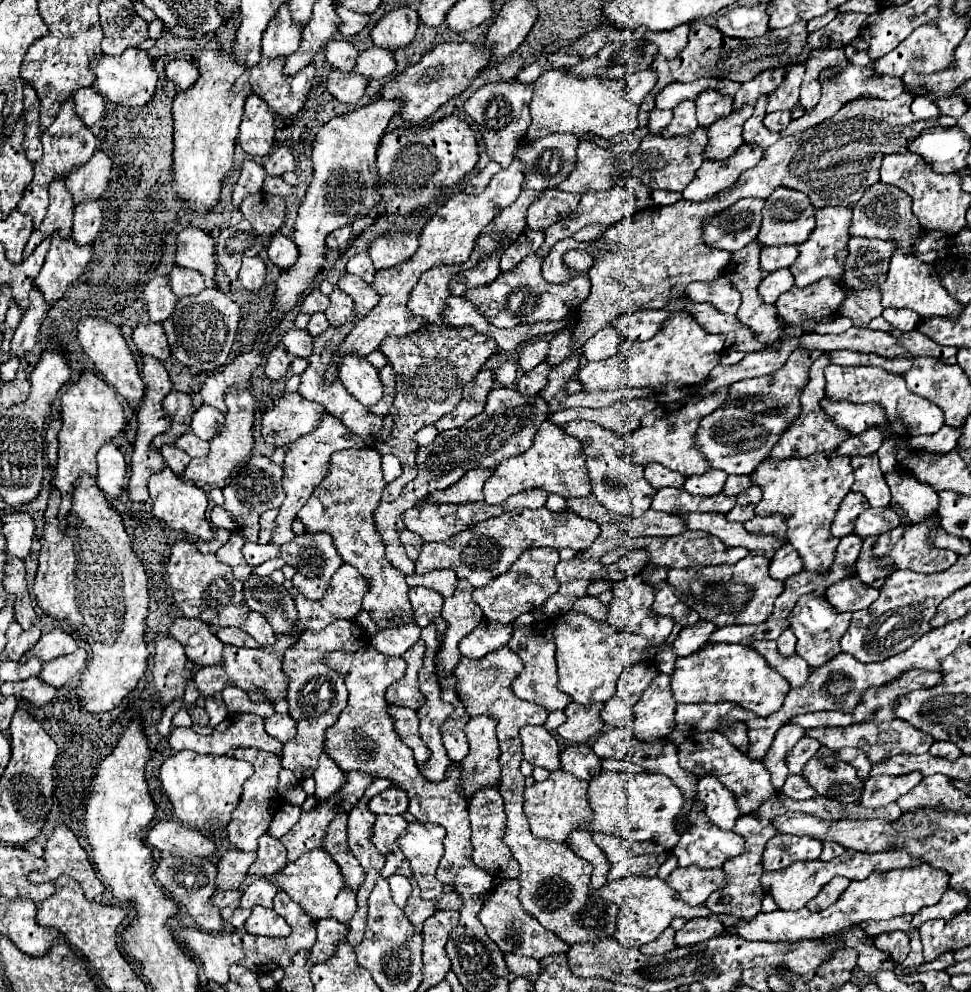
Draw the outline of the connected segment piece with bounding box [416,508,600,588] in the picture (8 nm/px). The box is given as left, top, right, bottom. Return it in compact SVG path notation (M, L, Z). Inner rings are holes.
M548 508L538 510L512 510L504 512L502 516L484 520L474 528L462 530L454 538L446 542L428 542L422 546L422 554L416 560L416 572L426 574L434 568L452 568L458 578L468 580L474 588L484 586L492 578L506 572L524 550L552 546L552 548L572 548L572 550L586 550L598 538L600 526L592 520L582 520L570 510L550 512Z

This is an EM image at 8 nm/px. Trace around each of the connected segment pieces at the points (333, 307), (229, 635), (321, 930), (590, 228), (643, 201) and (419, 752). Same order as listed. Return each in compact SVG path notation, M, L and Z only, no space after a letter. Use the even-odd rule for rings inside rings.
M338 288L330 294L330 306L326 308L326 318L332 326L344 326L354 320L354 302L350 296L342 294Z
M216 628L216 636L224 642L224 644L234 644L234 646L250 646L250 648L260 648L258 642L254 642L254 638L248 632L242 632L240 628Z
M320 920L318 922L318 936L316 944L310 950L310 962L326 962L330 956L334 956L334 948L338 942L346 940L348 928L344 924L338 924L338 920Z
M588 224L586 228L582 228L582 230L578 230L576 234L574 234L574 240L576 242L594 242L598 236L602 236L604 232L606 232L608 228L604 226L604 224Z
M626 178L624 186L634 192L634 196L636 196L636 208L638 210L642 210L644 206L652 204L652 200L650 200L650 188L646 188L638 178Z
M390 706L388 712L394 718L396 732L400 734L402 742L406 746L410 746L410 750L414 752L416 766L422 768L422 764L426 764L426 760L430 760L430 750L426 748L426 744L422 744L422 738L420 738L420 732L418 732L420 724L418 724L416 712L410 710L410 708L400 708L400 706Z

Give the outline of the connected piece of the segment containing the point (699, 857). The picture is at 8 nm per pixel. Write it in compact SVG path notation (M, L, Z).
M694 804L690 812L690 822L690 830L680 834L680 842L672 850L678 858L678 866L694 864L698 868L722 868L732 856L746 852L742 836L708 824L706 816L698 812L698 804Z

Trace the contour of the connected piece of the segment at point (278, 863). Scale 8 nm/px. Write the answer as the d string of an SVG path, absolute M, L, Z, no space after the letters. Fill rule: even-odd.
M268 832L258 840L258 858L248 870L248 878L256 880L262 876L278 874L286 866L286 848L280 844L280 840L272 838Z

